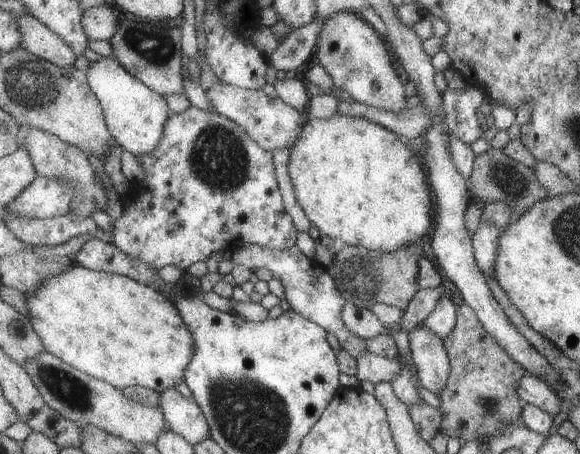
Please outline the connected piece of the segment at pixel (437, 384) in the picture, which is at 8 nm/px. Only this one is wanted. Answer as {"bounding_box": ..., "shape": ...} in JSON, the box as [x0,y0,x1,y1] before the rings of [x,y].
{"bounding_box":[407,324,449,394],"shape":[[[417,324],[408,331],[407,340],[421,386],[433,394],[441,392],[449,376],[449,361],[442,339],[422,324]]]}

